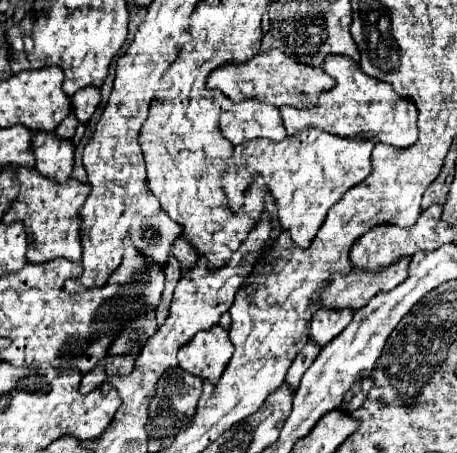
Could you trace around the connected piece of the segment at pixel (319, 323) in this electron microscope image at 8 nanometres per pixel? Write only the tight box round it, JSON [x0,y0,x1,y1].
[311,308,351,346]

